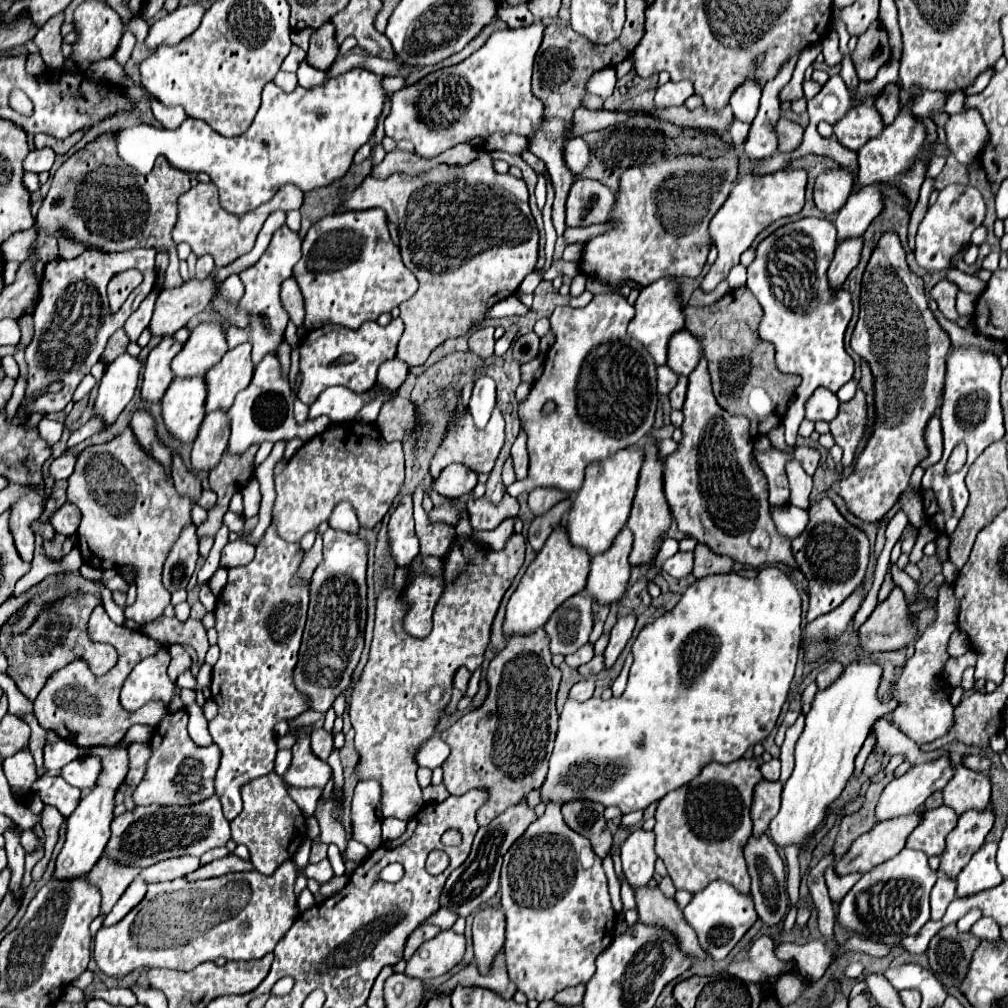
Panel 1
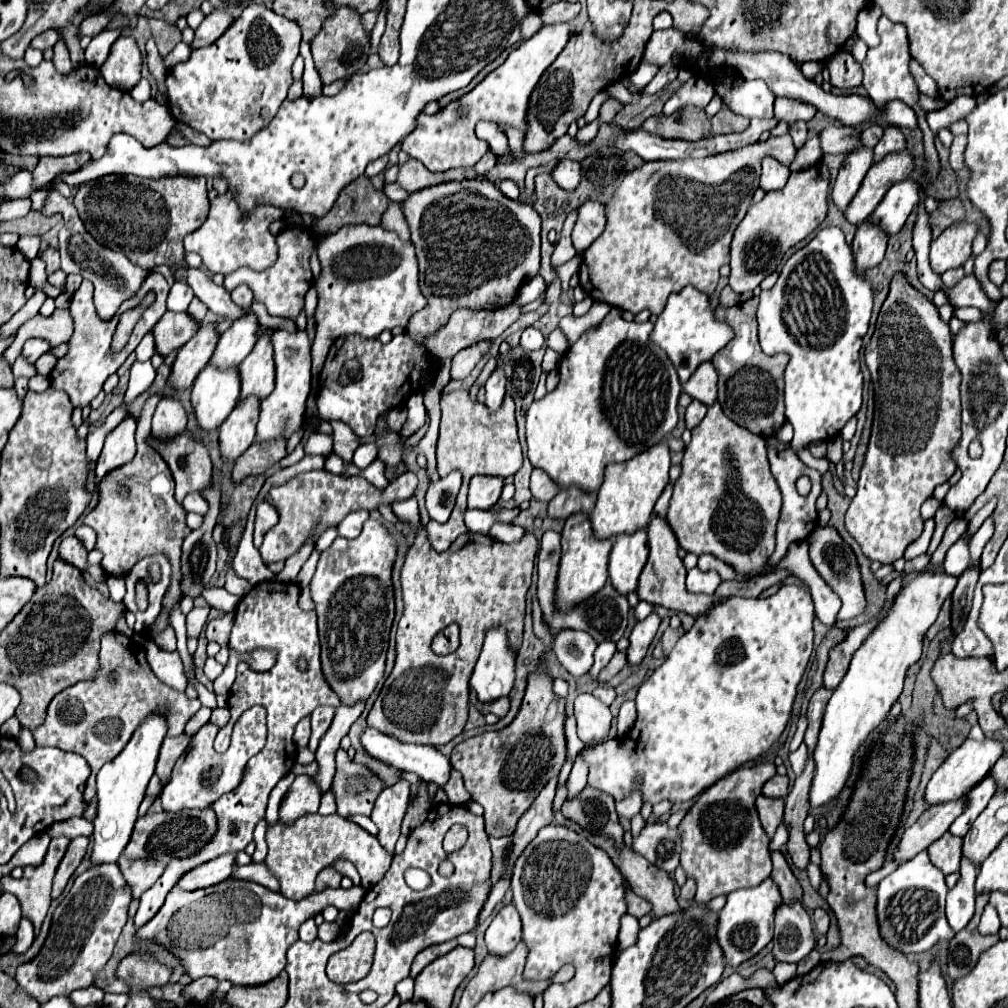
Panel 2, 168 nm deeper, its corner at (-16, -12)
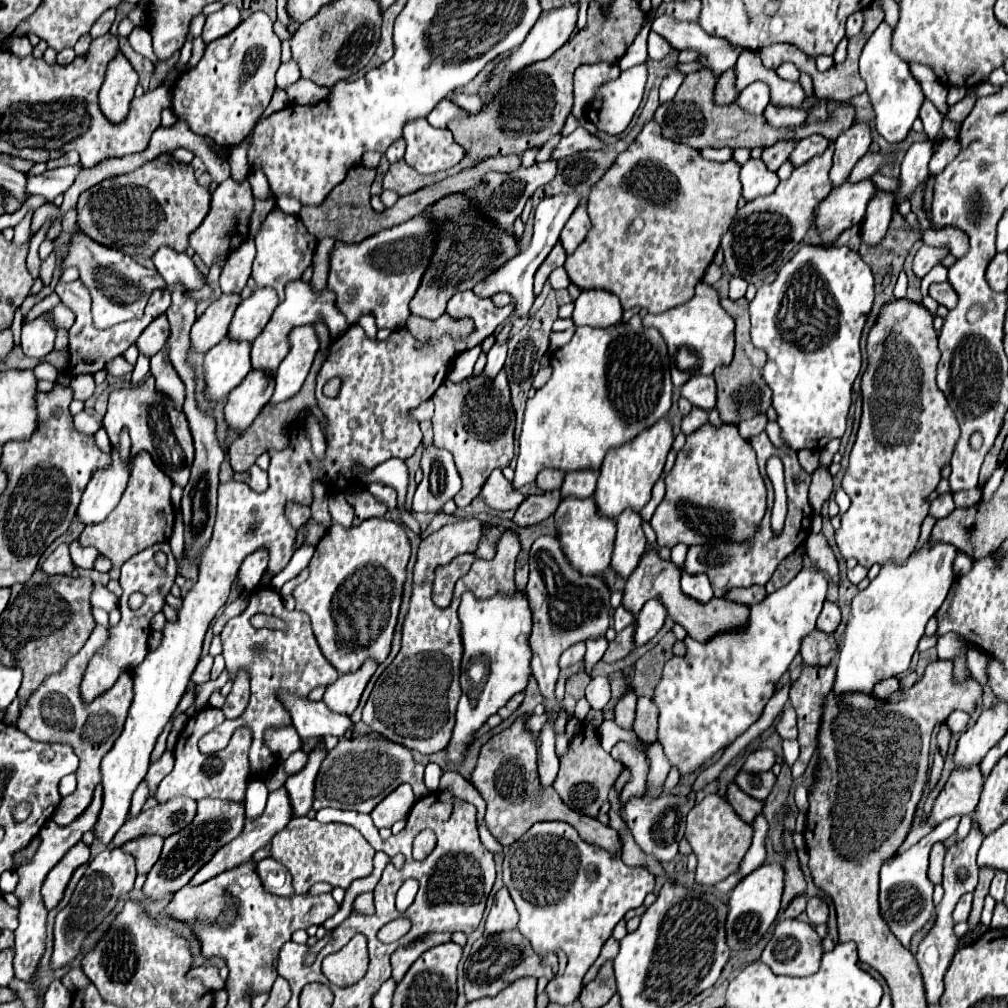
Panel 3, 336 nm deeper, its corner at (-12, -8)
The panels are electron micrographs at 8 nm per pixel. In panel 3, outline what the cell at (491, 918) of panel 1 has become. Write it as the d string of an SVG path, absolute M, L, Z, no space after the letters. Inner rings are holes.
M502 887L496 895L494 895L494 905L486 917L486 933L500 933L500 931L508 931L514 929L518 923L518 911L514 907L514 901L508 893L506 887Z

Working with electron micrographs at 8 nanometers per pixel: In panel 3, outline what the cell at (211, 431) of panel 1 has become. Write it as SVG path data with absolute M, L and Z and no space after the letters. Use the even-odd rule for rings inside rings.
M250 371L244 381L228 395L228 403L224 409L228 425L236 431L248 429L260 409L270 401L272 393L272 375Z

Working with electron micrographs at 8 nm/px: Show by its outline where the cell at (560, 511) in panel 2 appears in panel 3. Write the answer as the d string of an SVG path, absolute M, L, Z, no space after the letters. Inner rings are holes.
M582 469L582 471L572 471L566 473L564 485L562 485L562 497L574 495L574 497L592 497L594 489L596 489L596 479L598 479L598 471L594 469Z

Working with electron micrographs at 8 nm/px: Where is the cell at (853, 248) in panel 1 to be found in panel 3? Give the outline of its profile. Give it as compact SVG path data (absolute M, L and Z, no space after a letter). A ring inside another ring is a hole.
M878 191L868 203L866 217L862 221L862 241L876 245L886 235L886 229L890 225L892 213L894 213L896 197L890 191Z

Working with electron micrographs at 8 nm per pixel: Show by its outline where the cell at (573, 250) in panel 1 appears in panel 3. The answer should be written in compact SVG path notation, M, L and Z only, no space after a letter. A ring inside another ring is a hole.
M563 266L554 269L548 280L554 290L567 288L571 283Z

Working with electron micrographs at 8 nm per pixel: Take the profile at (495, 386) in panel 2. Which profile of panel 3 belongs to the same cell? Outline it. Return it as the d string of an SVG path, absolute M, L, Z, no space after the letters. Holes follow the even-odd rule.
M504 341L504 343L494 343L492 345L492 349L488 351L488 363L486 363L486 369L484 369L484 373L486 373L486 377L496 377L496 373L504 367L504 359L506 359L506 349L508 349L508 343Z

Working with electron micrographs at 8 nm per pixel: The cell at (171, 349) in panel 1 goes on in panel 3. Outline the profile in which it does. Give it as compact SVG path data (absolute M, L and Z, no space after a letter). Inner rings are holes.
M238 293L222 295L210 303L210 307L204 311L202 317L196 319L196 323L192 325L190 341L198 353L206 353L210 347L214 347L226 337L232 315L240 305L240 301L242 299Z

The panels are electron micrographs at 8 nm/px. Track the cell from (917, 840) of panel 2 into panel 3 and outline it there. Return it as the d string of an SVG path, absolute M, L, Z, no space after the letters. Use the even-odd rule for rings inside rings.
M956 767L934 801L928 823L938 825L952 815L970 815L980 799L984 775L980 767Z

